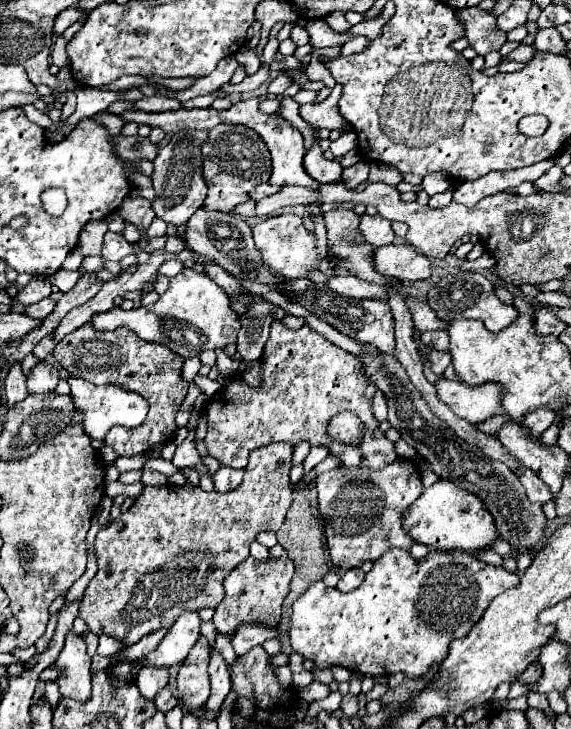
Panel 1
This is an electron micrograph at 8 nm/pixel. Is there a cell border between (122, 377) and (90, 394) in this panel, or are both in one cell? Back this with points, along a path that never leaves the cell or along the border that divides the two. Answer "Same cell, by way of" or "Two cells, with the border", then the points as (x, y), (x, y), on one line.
Two cells, with the border (70, 376), (85, 379), (85, 381), (90, 381), (100, 386), (108, 384), (117, 385), (117, 387), (121, 387), (125, 391), (138, 393), (142, 397)

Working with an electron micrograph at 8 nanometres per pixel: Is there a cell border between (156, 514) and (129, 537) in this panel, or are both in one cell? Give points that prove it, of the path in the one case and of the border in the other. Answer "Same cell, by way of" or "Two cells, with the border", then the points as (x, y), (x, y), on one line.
Same cell, by way of (138, 520)

